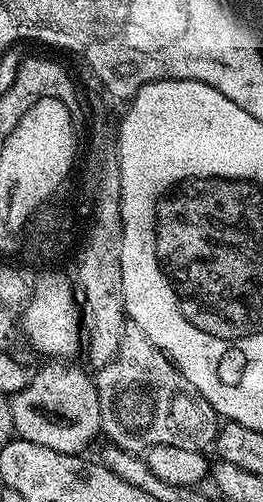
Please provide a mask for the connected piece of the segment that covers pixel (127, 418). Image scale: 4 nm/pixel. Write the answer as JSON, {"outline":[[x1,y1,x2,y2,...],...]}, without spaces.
{"outline":[[125,323,116,356,105,368,95,373,94,379,100,403,100,430,105,437,108,435,107,443,111,447,140,454,156,444,182,446,182,450,195,452,204,452,215,445,218,417,214,406,210,406,210,402,206,402,206,398,202,398,202,394,198,394,198,390,186,382,184,375,176,369,166,353,154,346,154,342,142,334,137,324]]}

